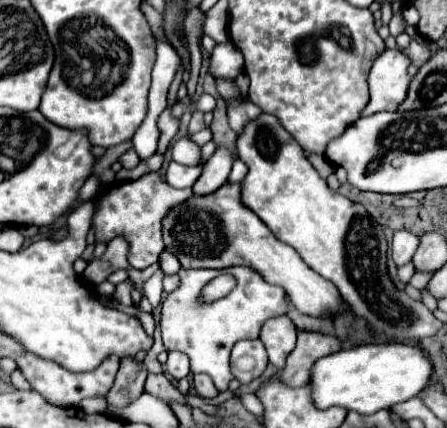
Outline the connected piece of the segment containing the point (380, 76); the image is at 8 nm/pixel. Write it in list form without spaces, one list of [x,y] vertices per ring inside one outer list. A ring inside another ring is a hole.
[[[385,50],[373,62],[369,72],[369,94],[371,100],[363,110],[363,116],[371,116],[375,112],[397,110],[399,104],[407,96],[409,88],[409,58],[399,50]]]

